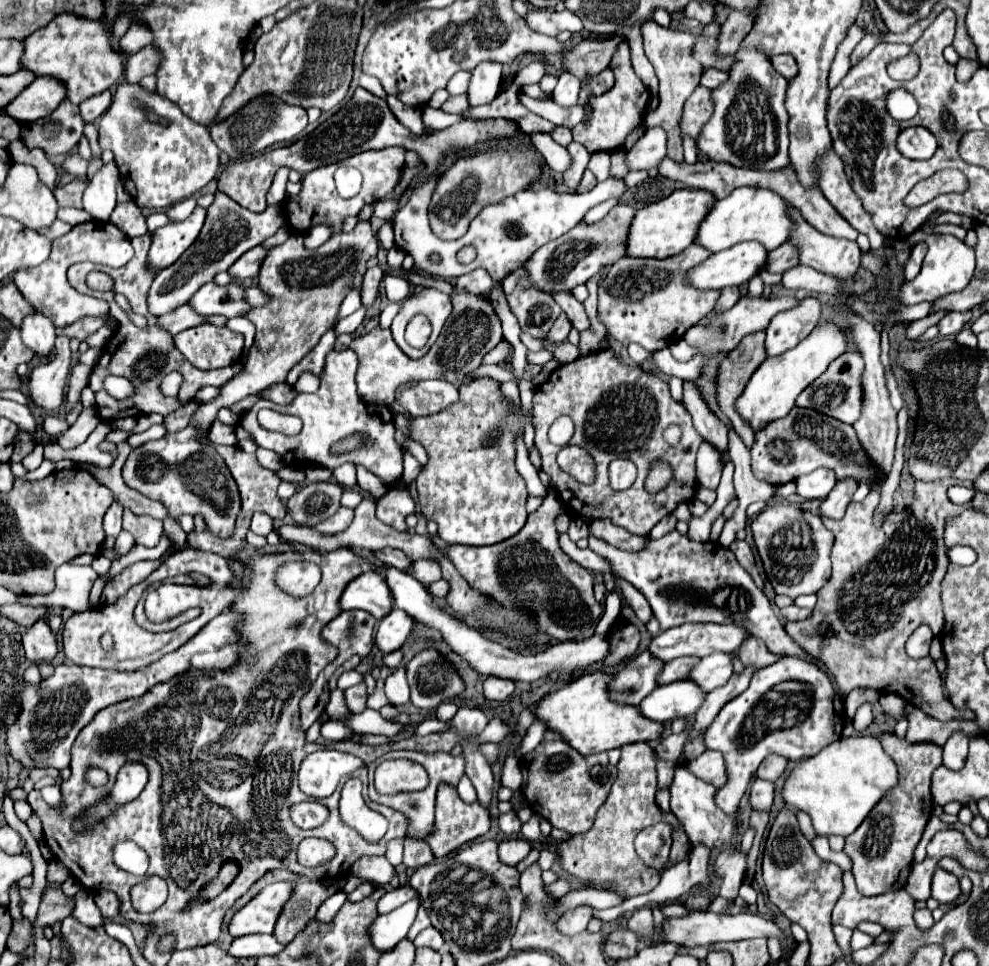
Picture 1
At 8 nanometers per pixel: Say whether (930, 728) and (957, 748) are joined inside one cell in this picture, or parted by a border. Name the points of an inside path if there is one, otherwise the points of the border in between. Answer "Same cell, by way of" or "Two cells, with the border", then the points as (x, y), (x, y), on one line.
Two cells, with the border (942, 746), (948, 741), (948, 738), (951, 735), (953, 735), (954, 732), (963, 732), (964, 734), (966, 734), (966, 736), (969, 737)

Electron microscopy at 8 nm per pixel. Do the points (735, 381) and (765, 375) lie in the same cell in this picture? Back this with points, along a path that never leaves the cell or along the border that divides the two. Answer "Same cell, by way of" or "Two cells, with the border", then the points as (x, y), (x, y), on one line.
Two cells, with the border (754, 433), (749, 424), (740, 418), (734, 406), (735, 401), (745, 390), (750, 376), (753, 376), (759, 365), (767, 358)

